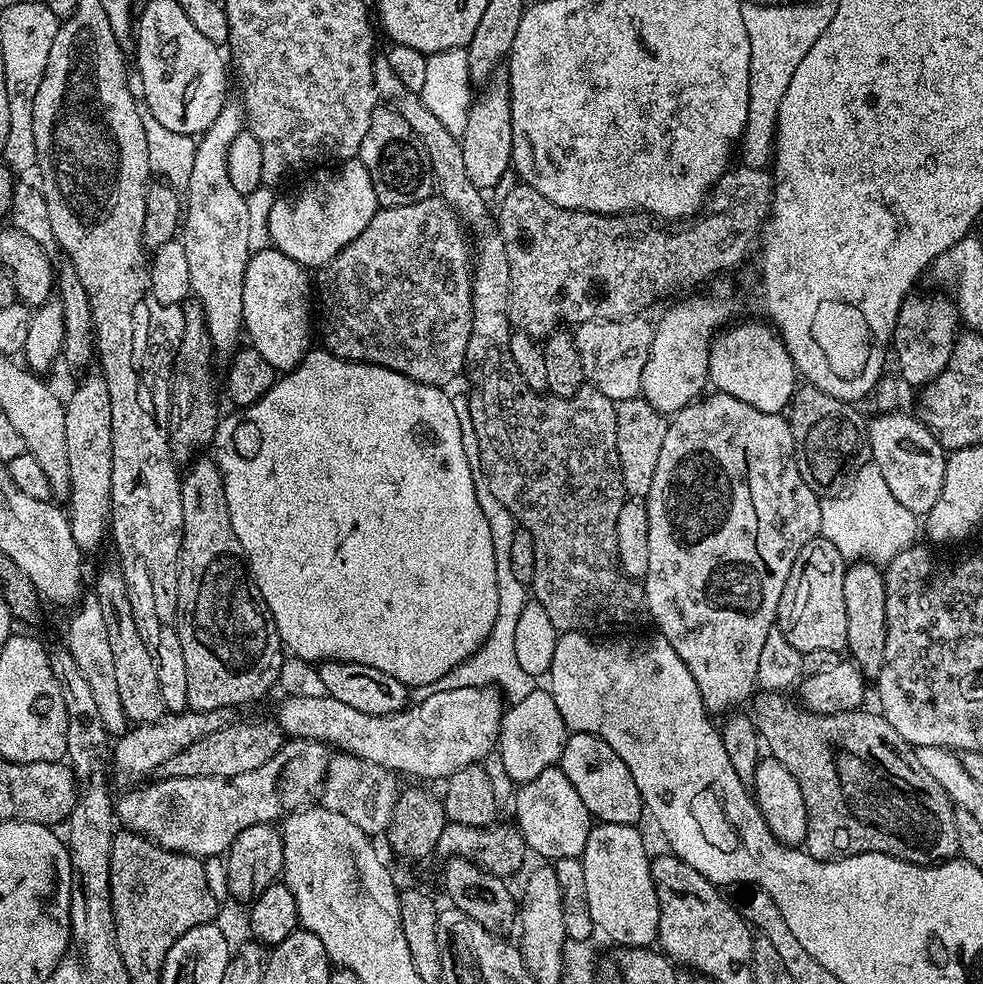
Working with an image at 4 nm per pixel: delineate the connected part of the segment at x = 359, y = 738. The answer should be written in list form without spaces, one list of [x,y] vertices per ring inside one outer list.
[[[495,686],[438,690],[415,706],[386,716],[362,714],[362,710],[354,710],[329,695],[322,698],[284,696],[281,701],[274,719],[285,737],[317,740],[325,746],[334,744],[341,753],[369,760],[397,774],[421,776],[424,782],[443,781],[466,766],[480,764],[483,756],[491,752],[493,755],[506,711],[505,697]]]

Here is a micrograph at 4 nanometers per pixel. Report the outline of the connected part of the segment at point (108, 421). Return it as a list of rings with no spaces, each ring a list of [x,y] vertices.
[[[92,371],[80,376],[76,384],[78,386],[73,390],[72,397],[66,400],[66,407],[64,409],[64,417],[66,418],[66,458],[70,462],[70,486],[72,487],[72,491],[66,497],[66,503],[68,503],[68,506],[66,505],[66,513],[70,530],[73,531],[74,541],[77,542],[84,554],[98,551],[103,546],[104,539],[106,541],[109,539],[110,517],[112,515],[112,415],[110,414],[110,390],[106,390],[106,378],[99,371]]]

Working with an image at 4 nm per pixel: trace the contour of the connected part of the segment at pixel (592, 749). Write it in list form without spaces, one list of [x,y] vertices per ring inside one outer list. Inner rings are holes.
[[[589,732],[571,733],[558,767],[570,778],[574,790],[578,790],[578,798],[586,802],[586,810],[599,823],[636,826],[645,815],[644,799],[640,797],[638,786],[634,786],[626,762],[622,762],[600,736],[591,736]]]

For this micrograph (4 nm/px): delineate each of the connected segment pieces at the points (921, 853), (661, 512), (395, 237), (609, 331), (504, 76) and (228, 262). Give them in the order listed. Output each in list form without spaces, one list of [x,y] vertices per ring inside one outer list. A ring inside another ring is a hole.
[[[766,691],[759,695],[755,697],[756,730],[767,751],[772,751],[771,759],[782,762],[794,774],[798,790],[802,790],[808,823],[804,844],[814,859],[841,860],[863,852],[877,852],[911,864],[929,865],[959,857],[956,808],[951,798],[922,770],[916,749],[883,716],[865,710],[838,714],[809,712],[795,699],[787,700],[787,695]]]
[[[713,391],[712,396],[709,394],[701,395],[699,400],[693,400],[682,410],[671,413],[668,421],[668,429],[666,430],[666,439],[662,442],[662,450],[658,457],[658,467],[654,469],[654,482],[650,482],[650,490],[646,497],[648,506],[648,517],[650,518],[650,570],[646,570],[643,578],[644,586],[644,602],[646,605],[647,615],[652,615],[652,620],[656,623],[655,631],[666,638],[666,642],[670,642],[670,646],[674,646],[674,654],[678,654],[678,658],[682,658],[682,662],[686,662],[686,670],[690,670],[690,674],[694,674],[694,682],[698,682],[698,694],[702,694],[702,702],[709,713],[728,714],[733,710],[739,709],[740,704],[748,695],[753,695],[752,688],[757,687],[756,675],[758,674],[758,657],[762,655],[762,645],[766,643],[766,634],[770,634],[770,630],[776,624],[776,615],[778,614],[778,602],[782,598],[782,590],[786,590],[786,578],[790,578],[790,570],[794,566],[794,562],[798,558],[798,554],[802,550],[802,546],[806,546],[806,542],[810,542],[816,536],[821,535],[820,523],[822,522],[822,510],[820,509],[821,497],[814,490],[810,490],[810,486],[806,486],[806,482],[802,478],[802,474],[798,474],[798,462],[796,461],[796,451],[794,450],[794,434],[790,430],[787,419],[778,412],[763,412],[762,410],[754,410],[754,406],[750,406],[746,402],[742,402],[738,398],[734,398],[725,392]]]
[[[429,198],[422,202],[410,202],[406,206],[381,207],[370,218],[370,226],[347,244],[339,254],[323,269],[324,277],[318,286],[318,300],[324,303],[324,344],[323,347],[343,360],[355,360],[361,364],[377,364],[386,370],[394,370],[414,382],[448,386],[456,375],[465,371],[466,342],[470,342],[470,322],[472,321],[472,254],[470,240],[460,219],[451,208],[439,198]]]
[[[644,318],[627,320],[591,320],[579,325],[574,335],[582,358],[584,379],[613,402],[641,395],[642,370],[652,354],[653,325]]]
[[[501,66],[493,72],[488,83],[479,89],[466,118],[466,130],[460,133],[462,158],[466,165],[466,178],[481,190],[489,190],[512,168],[512,98],[508,85],[508,69]]]
[[[228,102],[218,118],[214,118],[211,126],[196,140],[194,168],[186,187],[186,211],[182,216],[182,239],[186,263],[190,265],[191,295],[202,302],[213,349],[225,354],[236,351],[245,331],[243,278],[250,257],[250,217],[246,197],[234,190],[230,173],[226,171],[230,142],[234,142],[245,128],[243,107]]]

